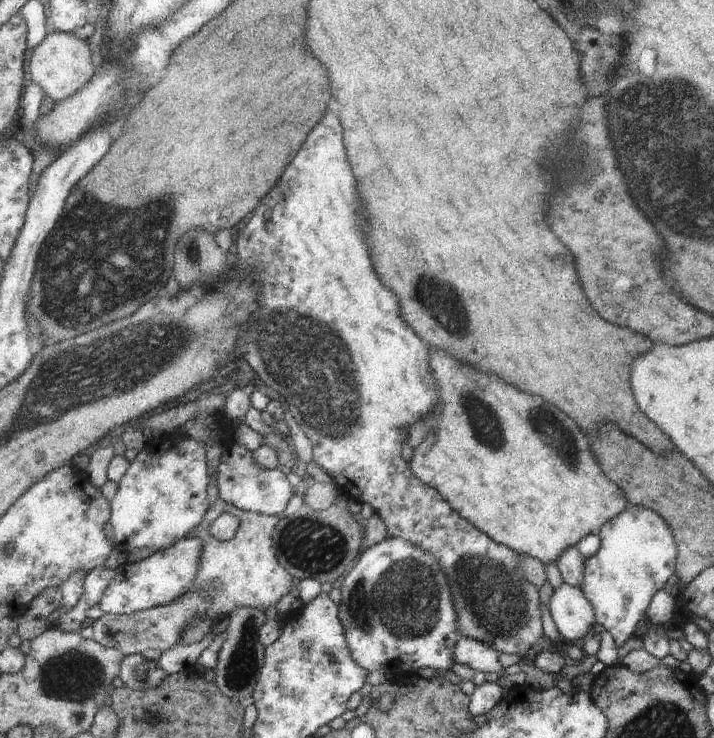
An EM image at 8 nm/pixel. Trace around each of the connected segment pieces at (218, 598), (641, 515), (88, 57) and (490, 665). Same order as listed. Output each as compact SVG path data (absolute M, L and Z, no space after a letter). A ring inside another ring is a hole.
M219 497L200 526L191 532L191 536L199 537L204 544L200 574L197 575L194 586L180 599L168 605L128 615L104 614L92 625L92 638L106 647L120 649L125 656L143 654L147 648L164 653L179 644L181 634L195 620L222 620L243 607L267 610L276 606L291 592L294 577L278 561L274 549L272 536L283 516L244 511ZM223 512L228 512L239 520L238 531L230 541L219 541L209 534L211 522Z
M627 505L617 516L608 520L597 532L600 540L597 554L584 559L579 590L592 606L593 619L601 624L613 639L615 647L621 646L633 636L633 630L639 620L645 619L649 601L655 592L661 591L663 584L674 574L676 542L668 525L652 510L642 506Z
M49 30L45 40L32 50L28 63L31 80L37 81L53 104L79 92L96 73L89 42L77 33Z
M464 636L455 645L454 659L456 663L466 664L475 671L496 672L499 676L503 674L497 650L471 637Z

